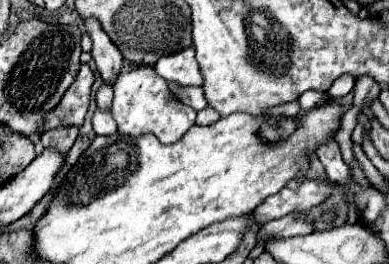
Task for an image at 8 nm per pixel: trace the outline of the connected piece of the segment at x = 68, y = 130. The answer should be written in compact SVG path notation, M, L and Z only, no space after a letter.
M57 127L57 129L49 129L41 135L41 141L45 147L55 147L61 151L69 151L71 145L75 143L75 137L79 133L79 127Z

